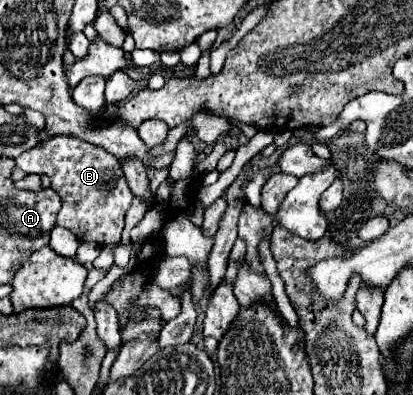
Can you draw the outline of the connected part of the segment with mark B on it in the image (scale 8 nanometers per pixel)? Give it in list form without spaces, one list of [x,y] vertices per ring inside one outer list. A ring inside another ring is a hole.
[[[52,136],[20,154],[16,166],[24,172],[50,176],[52,188],[56,188],[62,198],[62,208],[56,220],[58,226],[68,228],[84,242],[96,242],[100,246],[120,242],[124,214],[132,202],[132,192],[114,154],[108,154],[102,146],[82,142],[76,136]]]

